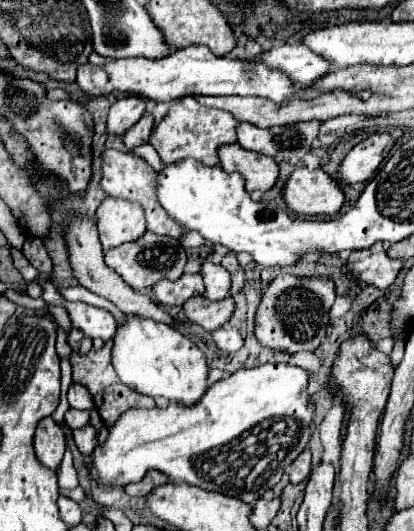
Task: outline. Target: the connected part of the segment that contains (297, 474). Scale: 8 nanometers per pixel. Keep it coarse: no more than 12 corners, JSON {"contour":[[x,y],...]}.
{"contour":[[305,450],[293,460],[287,476],[293,484],[309,476],[311,452]]}

